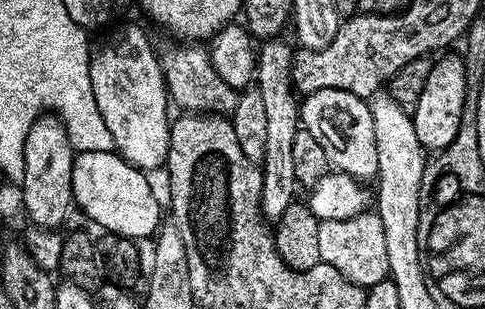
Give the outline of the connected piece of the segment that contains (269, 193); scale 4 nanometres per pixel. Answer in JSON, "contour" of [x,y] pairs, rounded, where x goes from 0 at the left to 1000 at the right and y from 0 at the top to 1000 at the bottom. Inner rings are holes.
{"contour":[[[553,129],[538,149],[544,152],[532,162],[524,256],[540,311],[540,337],[548,337],[548,466],[540,528],[544,579],[536,673],[546,709],[567,712],[581,699],[581,686],[590,686],[590,673],[612,638],[614,592],[606,570],[606,515],[598,479],[606,479],[619,350],[602,275],[604,152],[594,152],[586,129]]]}

